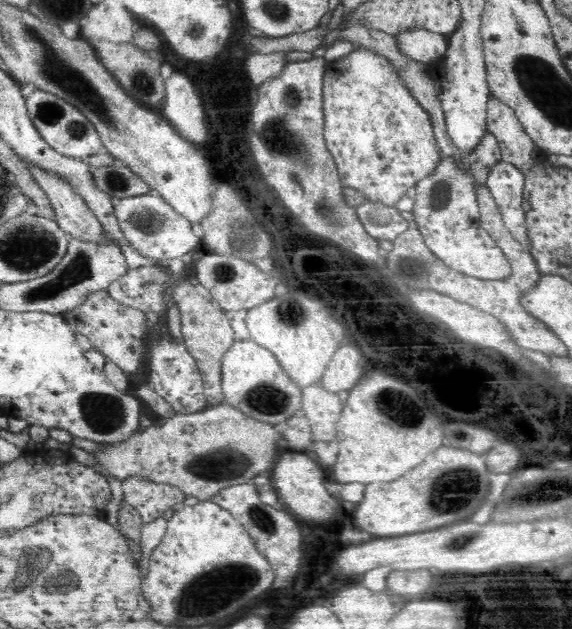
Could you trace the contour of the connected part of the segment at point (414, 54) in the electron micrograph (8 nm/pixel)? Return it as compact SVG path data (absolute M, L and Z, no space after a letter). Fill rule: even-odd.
M421 26L408 28L404 32L394 32L398 51L411 60L432 65L446 54L448 42L442 33L426 30Z

